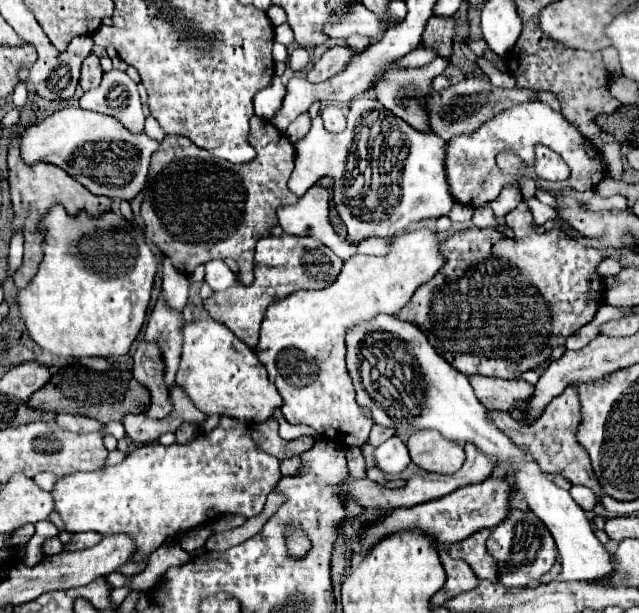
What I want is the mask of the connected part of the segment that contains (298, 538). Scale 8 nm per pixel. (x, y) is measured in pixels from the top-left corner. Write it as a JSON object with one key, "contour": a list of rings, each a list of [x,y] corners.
{"contour":[[[293,531],[293,533],[289,535],[287,547],[289,547],[289,551],[291,551],[291,555],[293,555],[293,557],[301,557],[301,555],[305,555],[305,553],[307,553],[307,549],[309,549],[309,541],[305,539],[305,535],[303,535],[303,533]]]}

